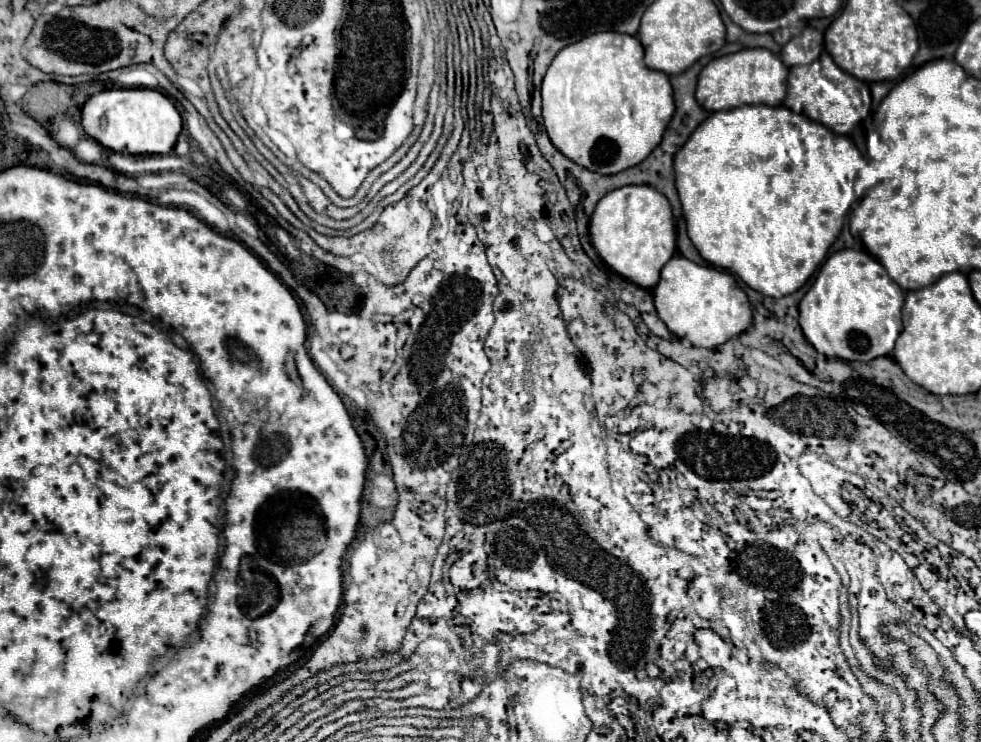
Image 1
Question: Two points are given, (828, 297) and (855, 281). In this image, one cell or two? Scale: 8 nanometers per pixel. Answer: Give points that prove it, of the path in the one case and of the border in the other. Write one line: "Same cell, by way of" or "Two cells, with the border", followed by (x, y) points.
Same cell, by way of (838, 280)

